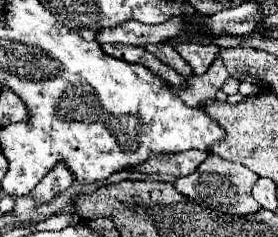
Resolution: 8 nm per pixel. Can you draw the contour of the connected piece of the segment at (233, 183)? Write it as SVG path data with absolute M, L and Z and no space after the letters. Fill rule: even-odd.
M209 155L209 159L205 159L199 165L199 169L195 169L191 175L179 177L175 181L175 189L181 195L189 197L191 201L197 201L197 203L201 203L201 205L205 205L205 207L209 207L209 209L213 209L217 213L229 213L229 215L247 217L251 213L261 211L261 205L255 203L253 197L251 197L251 187L255 185L257 179L259 177L251 169L247 169L247 167L243 167L239 163L225 161L219 155Z

